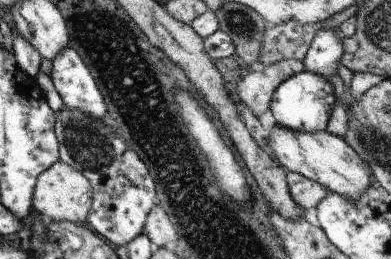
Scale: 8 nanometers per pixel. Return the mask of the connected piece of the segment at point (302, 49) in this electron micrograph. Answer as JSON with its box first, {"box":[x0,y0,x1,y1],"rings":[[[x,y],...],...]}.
{"box":[259,22,316,67],"rings":[[[288,22],[264,29],[264,43],[260,47],[259,67],[286,59],[303,61],[316,37],[316,26]]]}

